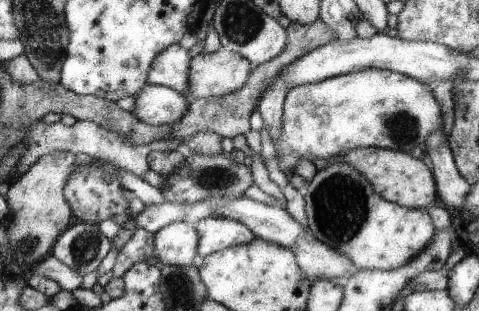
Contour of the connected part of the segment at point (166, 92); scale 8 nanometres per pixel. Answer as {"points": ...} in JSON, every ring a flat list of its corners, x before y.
{"points":[[146,83,137,93,135,97,135,108,131,113,139,120,147,125,160,126,161,124,170,124,187,111,189,100,182,96,174,89,165,87,164,85,153,85]]}

